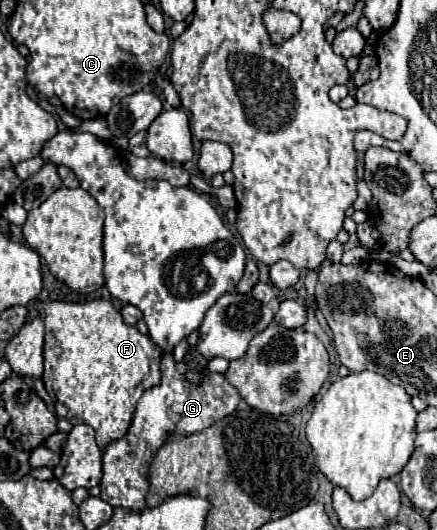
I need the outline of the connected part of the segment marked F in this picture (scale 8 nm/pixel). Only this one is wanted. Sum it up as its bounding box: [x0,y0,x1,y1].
[43,300,161,448]

